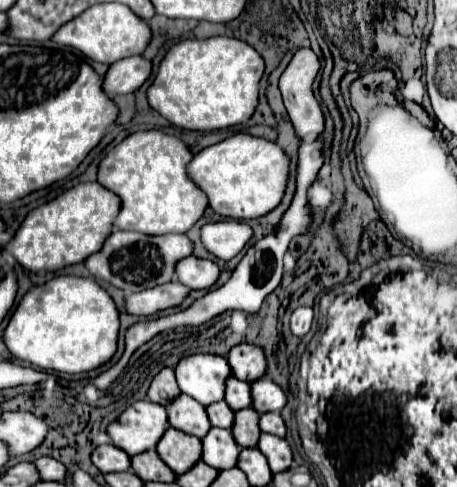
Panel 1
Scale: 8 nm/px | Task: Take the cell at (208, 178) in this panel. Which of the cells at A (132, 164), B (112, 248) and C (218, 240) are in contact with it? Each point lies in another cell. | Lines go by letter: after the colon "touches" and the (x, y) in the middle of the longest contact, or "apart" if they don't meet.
A: touches (196, 182)
B: apart
C: touches (238, 219)

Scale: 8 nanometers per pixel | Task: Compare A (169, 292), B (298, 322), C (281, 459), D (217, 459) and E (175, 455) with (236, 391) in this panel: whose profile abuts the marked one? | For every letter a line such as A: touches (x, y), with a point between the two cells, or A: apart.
A: apart
B: apart
C: apart
D: apart
E: apart

